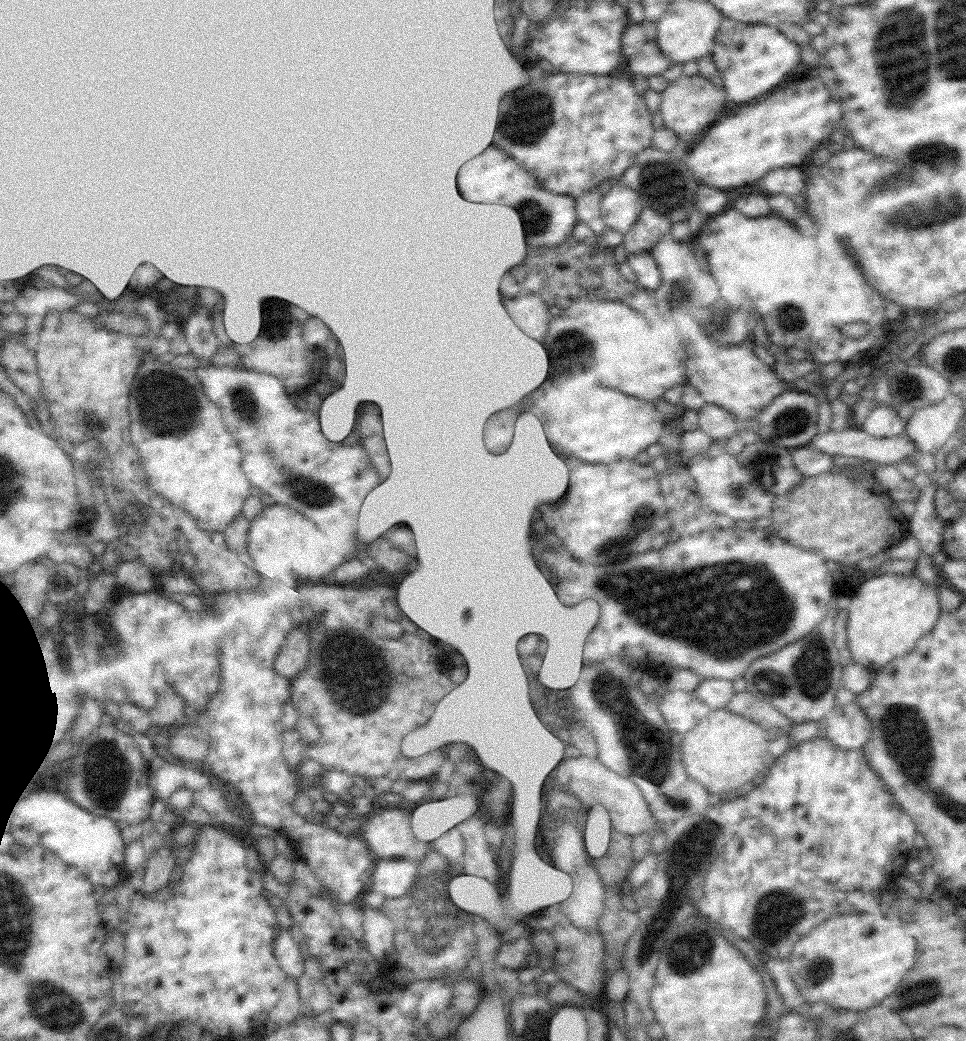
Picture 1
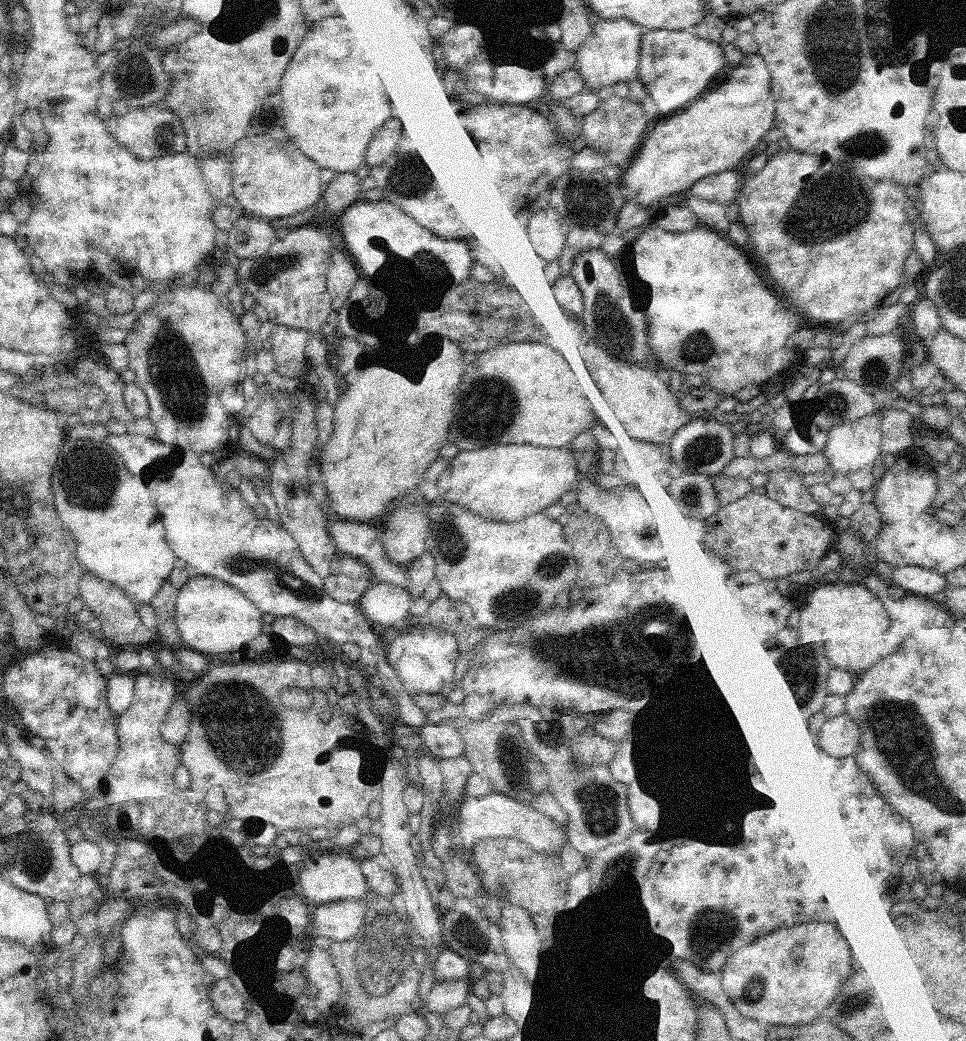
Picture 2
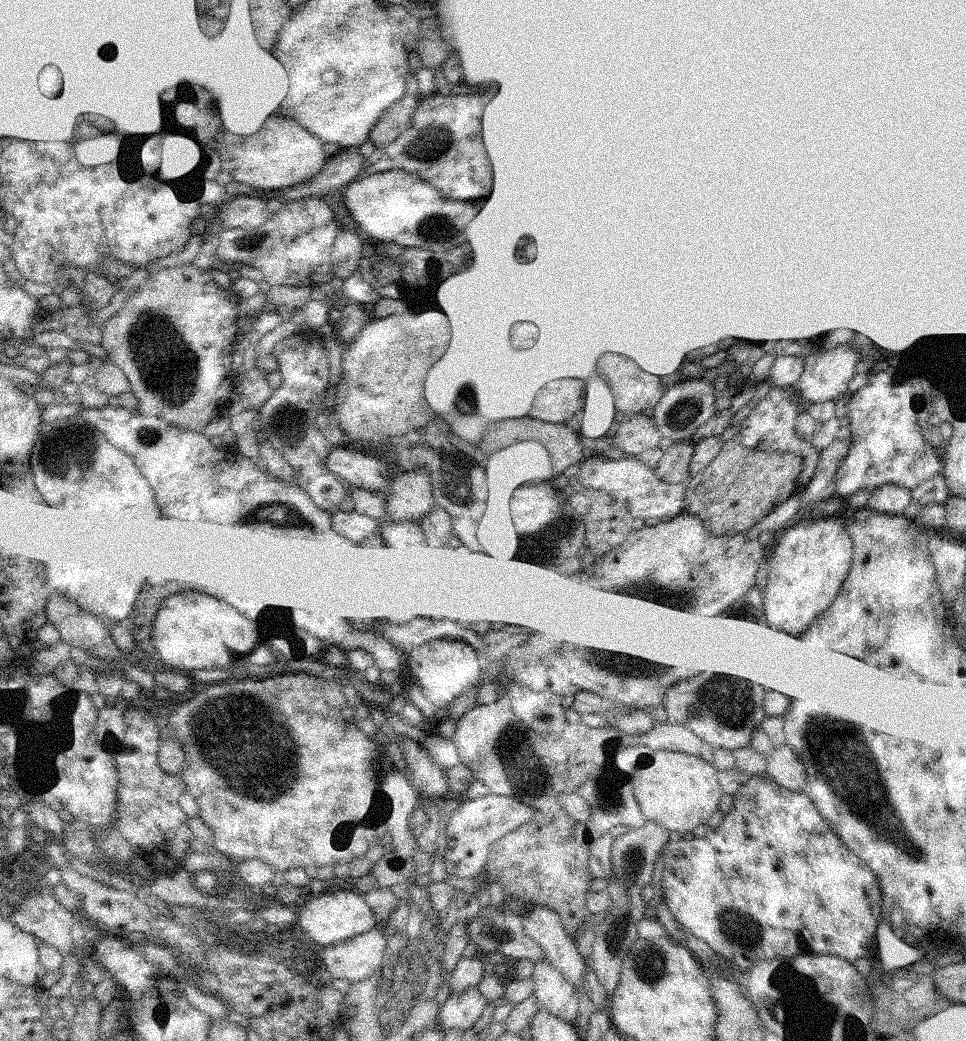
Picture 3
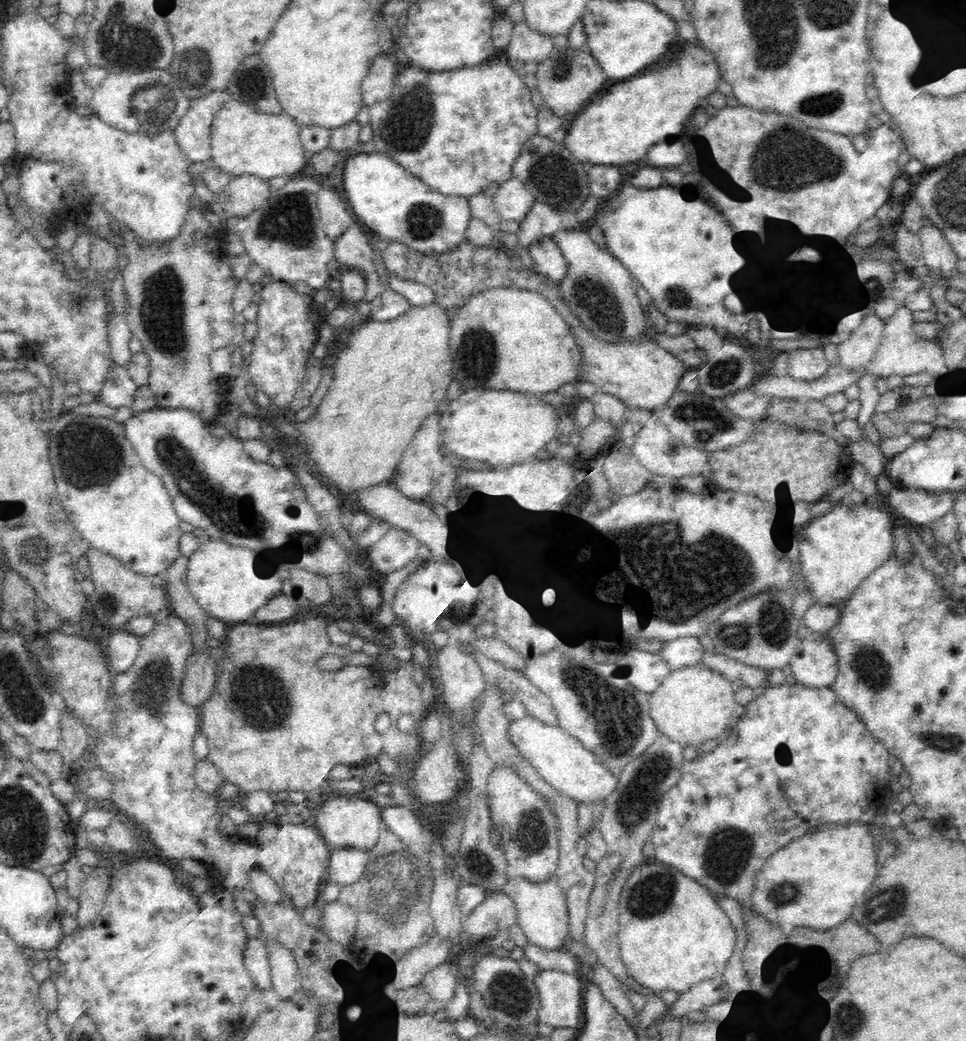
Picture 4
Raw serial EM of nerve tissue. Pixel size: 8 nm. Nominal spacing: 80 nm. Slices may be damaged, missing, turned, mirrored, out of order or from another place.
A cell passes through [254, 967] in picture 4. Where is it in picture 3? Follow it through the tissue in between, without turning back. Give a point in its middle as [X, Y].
[230, 1038]

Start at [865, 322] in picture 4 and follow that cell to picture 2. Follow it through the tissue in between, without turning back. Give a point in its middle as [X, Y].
[853, 446]

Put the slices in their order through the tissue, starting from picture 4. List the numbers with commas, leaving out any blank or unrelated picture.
4, 1, 2, 3

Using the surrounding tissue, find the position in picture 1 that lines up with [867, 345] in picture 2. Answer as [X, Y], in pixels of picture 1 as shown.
[950, 336]

